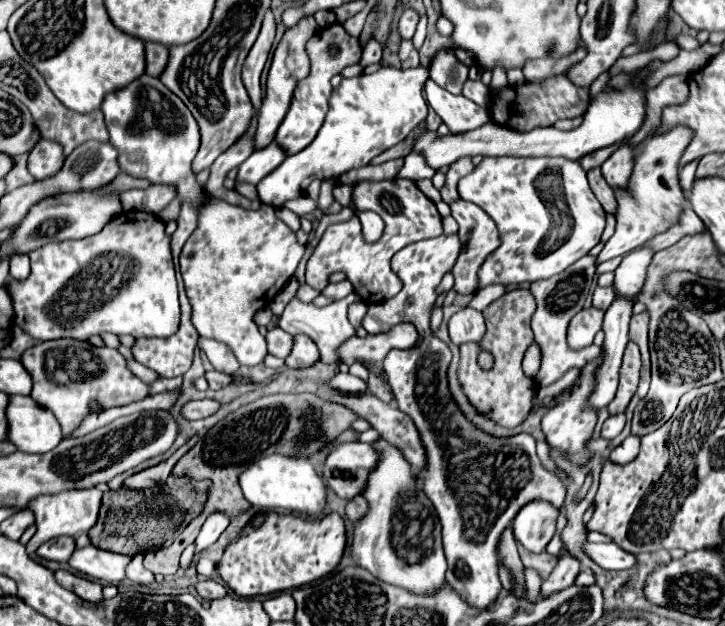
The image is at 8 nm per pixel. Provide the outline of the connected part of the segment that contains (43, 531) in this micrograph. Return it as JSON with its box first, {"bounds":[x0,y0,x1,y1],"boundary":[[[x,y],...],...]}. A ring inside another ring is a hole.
{"bounds":[26,489,102,555],"boundary":[[[70,489],[70,491],[56,493],[56,495],[38,495],[38,497],[34,497],[28,503],[28,509],[34,513],[38,531],[26,543],[26,553],[32,555],[44,541],[48,541],[52,537],[86,533],[96,523],[98,509],[100,509],[100,499],[102,499],[102,491],[100,489]]]}

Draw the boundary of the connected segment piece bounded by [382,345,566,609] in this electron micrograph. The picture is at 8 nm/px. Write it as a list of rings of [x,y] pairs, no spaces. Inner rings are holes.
[[[426,345],[416,349],[394,349],[384,359],[384,373],[388,377],[388,383],[394,391],[398,409],[406,413],[418,433],[420,441],[426,451],[426,465],[418,473],[424,493],[434,503],[438,519],[442,523],[442,543],[444,553],[448,559],[448,573],[446,581],[460,593],[464,601],[470,605],[476,605],[480,609],[488,607],[500,593],[502,585],[498,579],[498,543],[504,533],[518,515],[518,511],[532,501],[546,501],[552,507],[560,509],[566,487],[564,483],[550,471],[546,471],[536,455],[536,441],[528,433],[518,433],[512,437],[494,437],[480,427],[476,427],[472,421],[464,417],[458,403],[454,401],[450,387],[448,387],[448,367],[452,360],[451,350],[446,346],[446,351],[440,353],[444,356],[434,356],[436,351],[426,349]]]

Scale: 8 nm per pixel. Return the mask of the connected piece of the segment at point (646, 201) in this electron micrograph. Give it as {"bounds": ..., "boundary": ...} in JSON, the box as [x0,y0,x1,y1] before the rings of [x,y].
{"bounds":[596,127,692,265],"boundary":[[[676,127],[674,131],[668,131],[664,135],[654,133],[652,137],[642,141],[640,147],[634,149],[638,155],[634,161],[634,173],[630,177],[630,189],[614,191],[614,195],[618,199],[616,233],[608,239],[604,249],[598,253],[596,265],[604,263],[608,259],[614,259],[618,255],[630,253],[632,249],[636,249],[636,247],[644,245],[646,241],[650,241],[652,237],[664,233],[678,221],[680,211],[688,205],[688,199],[678,185],[678,161],[680,161],[680,153],[684,153],[690,139],[692,139],[692,131]]]}

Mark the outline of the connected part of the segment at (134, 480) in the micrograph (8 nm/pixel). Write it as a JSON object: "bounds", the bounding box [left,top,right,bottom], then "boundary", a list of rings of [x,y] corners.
{"bounds":[124,437,196,489],"boundary":[[[196,437],[188,439],[186,445],[182,445],[178,451],[174,451],[166,461],[162,461],[162,463],[158,463],[158,465],[154,465],[154,467],[148,467],[148,469],[144,469],[144,471],[138,471],[138,473],[130,475],[124,485],[126,485],[126,487],[132,487],[132,489],[144,489],[144,487],[154,487],[154,485],[158,485],[158,483],[164,483],[164,481],[170,477],[176,461],[178,461],[194,443],[196,443]]]}

